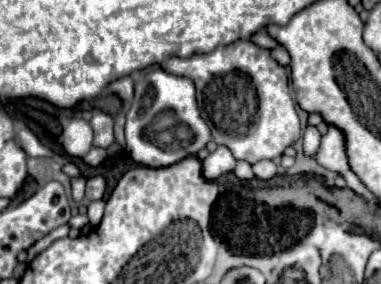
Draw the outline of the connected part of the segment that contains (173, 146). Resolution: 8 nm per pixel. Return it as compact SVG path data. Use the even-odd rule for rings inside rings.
M152 69L136 81L134 101L126 115L126 151L136 163L168 167L188 155L196 155L208 141L210 129L200 117L190 79L166 73L164 69Z

